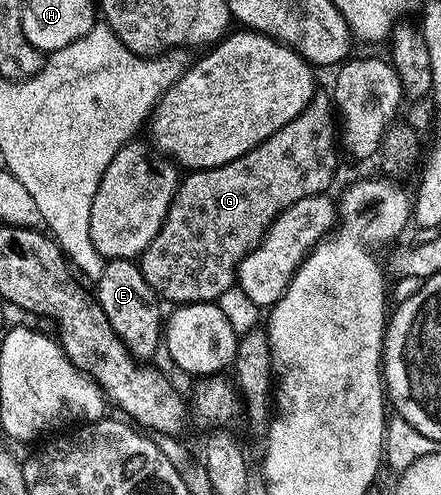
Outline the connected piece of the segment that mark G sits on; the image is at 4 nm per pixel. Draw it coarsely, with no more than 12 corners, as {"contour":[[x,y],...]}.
{"contour":[[330,92],[179,182],[138,258],[176,306],[215,303],[271,224],[335,177]]}

